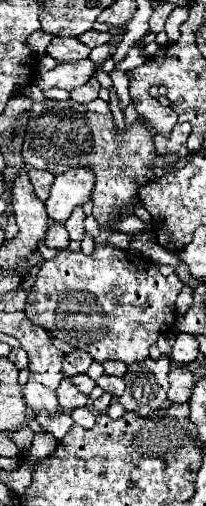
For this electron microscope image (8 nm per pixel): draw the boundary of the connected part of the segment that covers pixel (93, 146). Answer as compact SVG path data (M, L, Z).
M45 99L33 103L29 109L27 133L23 139L23 159L35 169L45 169L49 173L63 173L69 167L91 167L95 171L95 191L93 191L93 217L99 223L111 223L113 215L131 203L139 203L137 189L151 179L153 173L153 135L145 123L135 121L125 131L113 131L113 117L109 103L95 99L91 103L75 103Z

